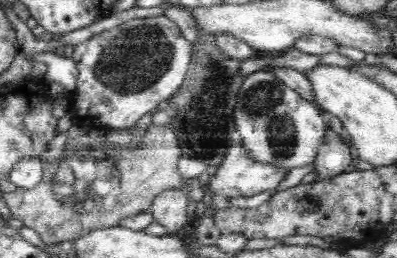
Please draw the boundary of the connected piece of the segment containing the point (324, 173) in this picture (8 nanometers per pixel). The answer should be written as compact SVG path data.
M330 129L327 132L323 147L316 155L314 171L317 179L333 179L350 172L351 156L349 147Z

